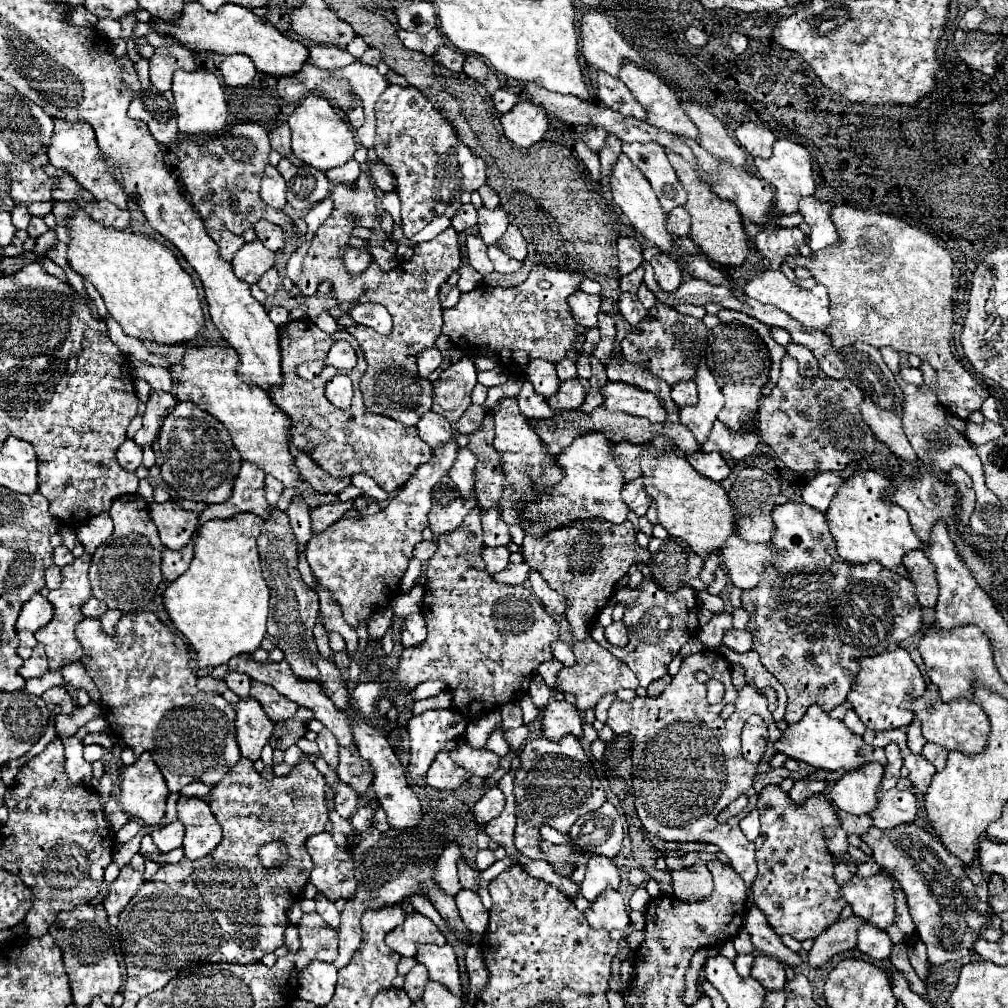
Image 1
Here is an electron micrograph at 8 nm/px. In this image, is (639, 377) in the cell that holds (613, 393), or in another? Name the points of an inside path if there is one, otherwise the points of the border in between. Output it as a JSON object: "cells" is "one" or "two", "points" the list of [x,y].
{"cells":"two","points":[[609,381],[631,384],[646,392],[654,393],[654,396],[661,400],[662,406],[664,406],[670,416]]}

